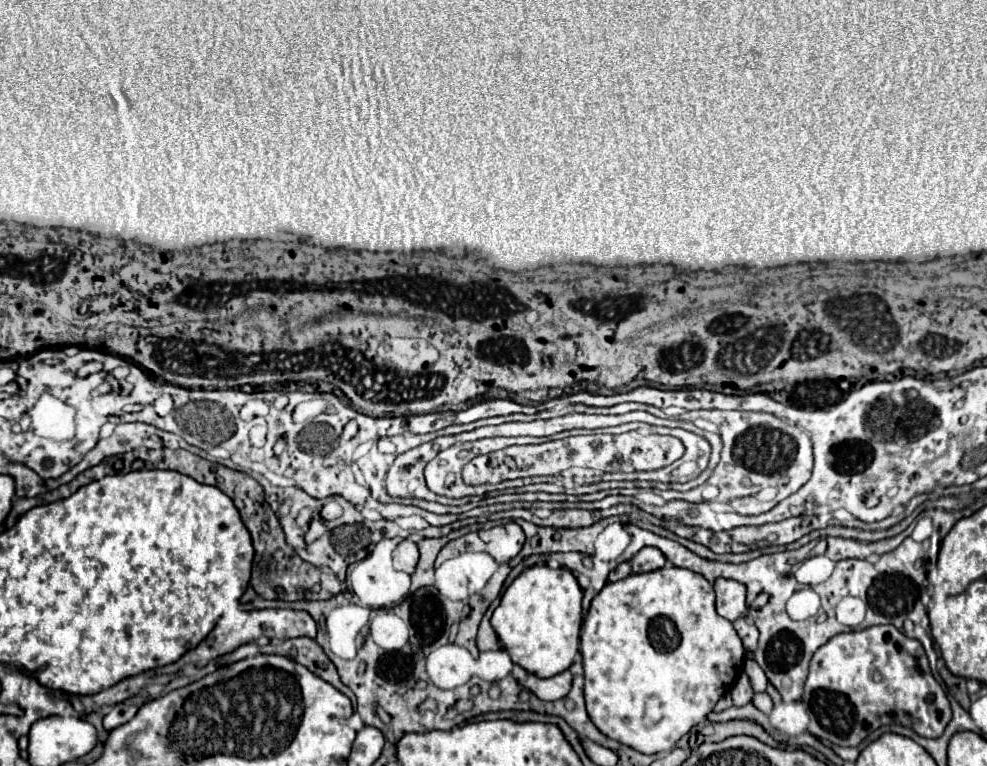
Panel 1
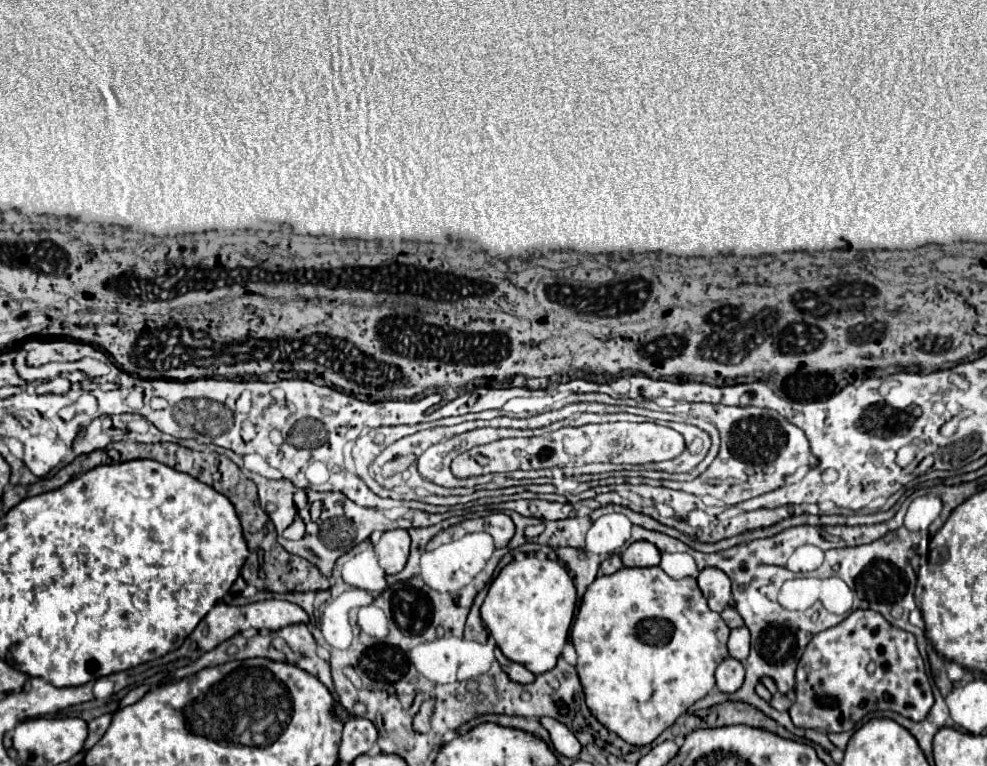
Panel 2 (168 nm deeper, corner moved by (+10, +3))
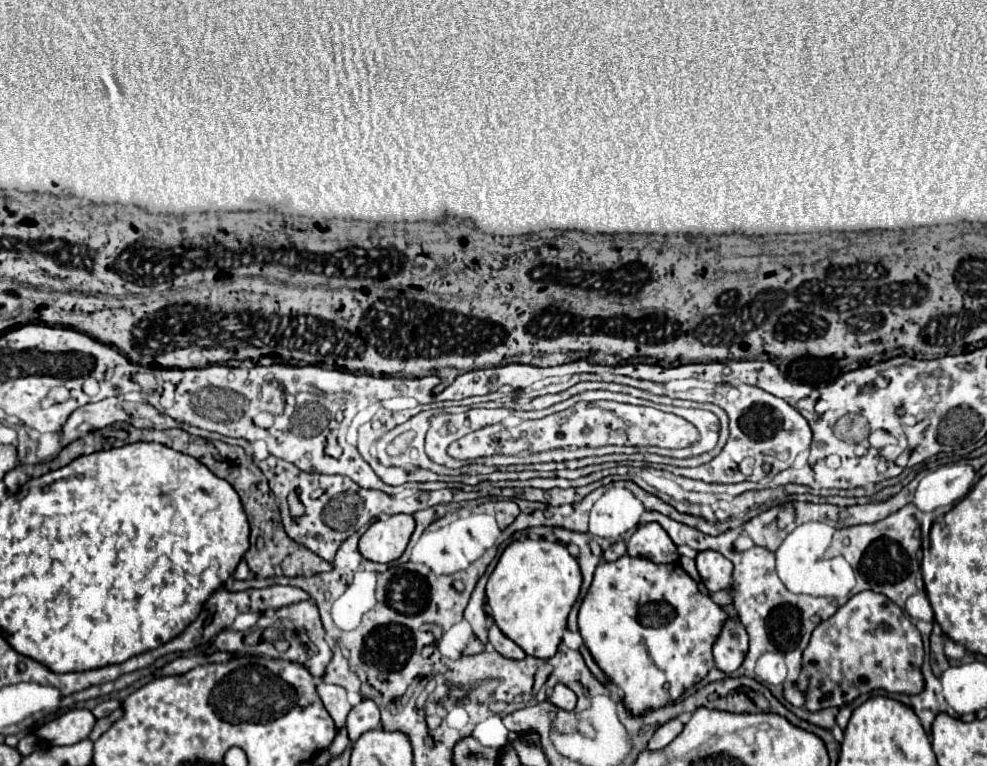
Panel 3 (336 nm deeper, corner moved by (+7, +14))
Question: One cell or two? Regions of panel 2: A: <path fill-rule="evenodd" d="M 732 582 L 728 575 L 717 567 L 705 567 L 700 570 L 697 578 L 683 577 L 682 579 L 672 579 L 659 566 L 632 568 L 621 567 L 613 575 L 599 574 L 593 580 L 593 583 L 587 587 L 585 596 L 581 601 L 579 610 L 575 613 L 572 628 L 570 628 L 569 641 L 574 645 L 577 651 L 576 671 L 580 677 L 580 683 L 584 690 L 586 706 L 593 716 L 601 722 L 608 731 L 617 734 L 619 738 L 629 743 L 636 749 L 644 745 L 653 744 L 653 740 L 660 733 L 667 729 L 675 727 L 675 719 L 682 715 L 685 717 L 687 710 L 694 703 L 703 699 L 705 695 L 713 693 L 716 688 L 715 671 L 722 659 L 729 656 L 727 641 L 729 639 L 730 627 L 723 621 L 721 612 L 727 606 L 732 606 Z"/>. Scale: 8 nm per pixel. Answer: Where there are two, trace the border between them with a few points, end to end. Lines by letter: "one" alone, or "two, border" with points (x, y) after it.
A: two, border (696, 578), (700, 593), (707, 602), (707, 605), (719, 613)

